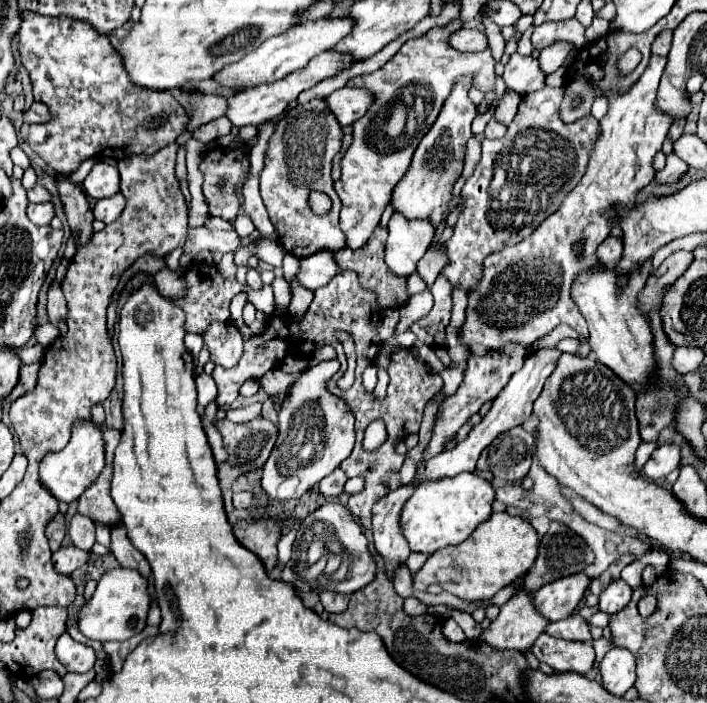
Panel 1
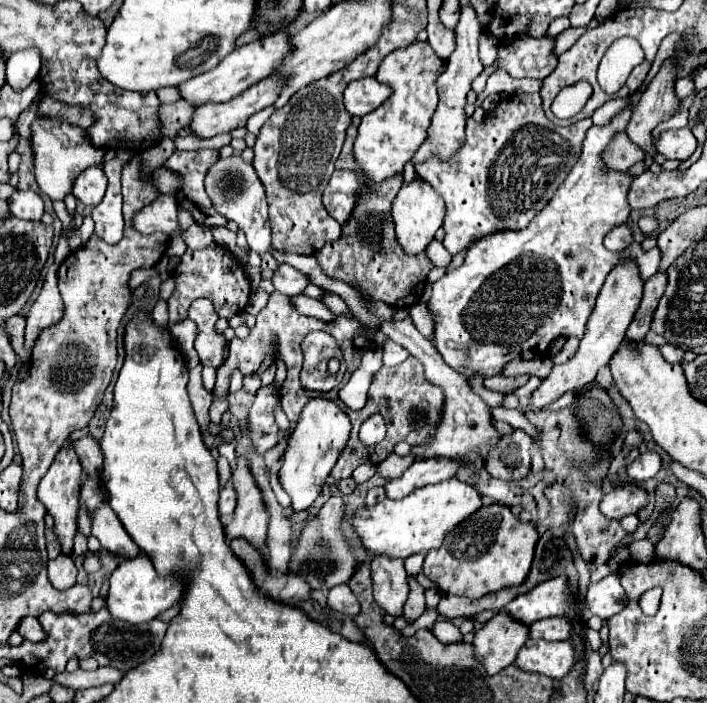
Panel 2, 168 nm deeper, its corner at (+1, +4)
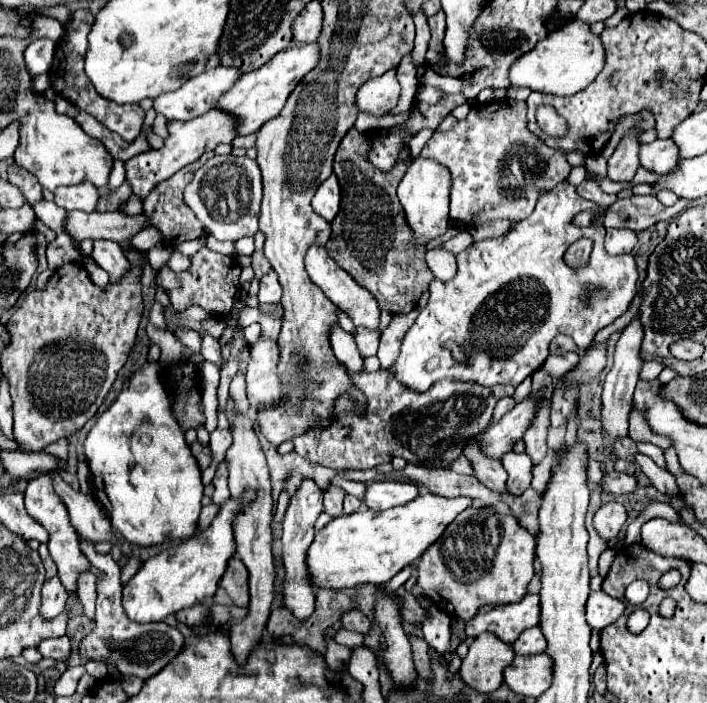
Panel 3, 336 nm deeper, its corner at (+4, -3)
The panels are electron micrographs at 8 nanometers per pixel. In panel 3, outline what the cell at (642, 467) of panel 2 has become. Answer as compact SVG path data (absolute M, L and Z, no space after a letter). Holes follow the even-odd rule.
M609 472L603 478L603 492L609 494L629 494L637 488L637 476L635 474L621 474L621 472Z

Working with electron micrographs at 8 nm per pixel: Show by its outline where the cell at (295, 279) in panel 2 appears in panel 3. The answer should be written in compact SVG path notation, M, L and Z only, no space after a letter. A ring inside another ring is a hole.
M271 270L269 274L265 274L261 280L259 280L259 302L281 302L281 284L279 284L279 278L277 274Z

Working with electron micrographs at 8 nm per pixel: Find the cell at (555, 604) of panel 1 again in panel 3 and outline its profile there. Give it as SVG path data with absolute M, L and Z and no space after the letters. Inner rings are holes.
M525 594L523 600L515 604L495 606L487 614L477 614L473 620L467 622L467 636L479 636L481 632L493 632L503 642L515 642L517 636L537 626L541 620L541 602L539 594Z

